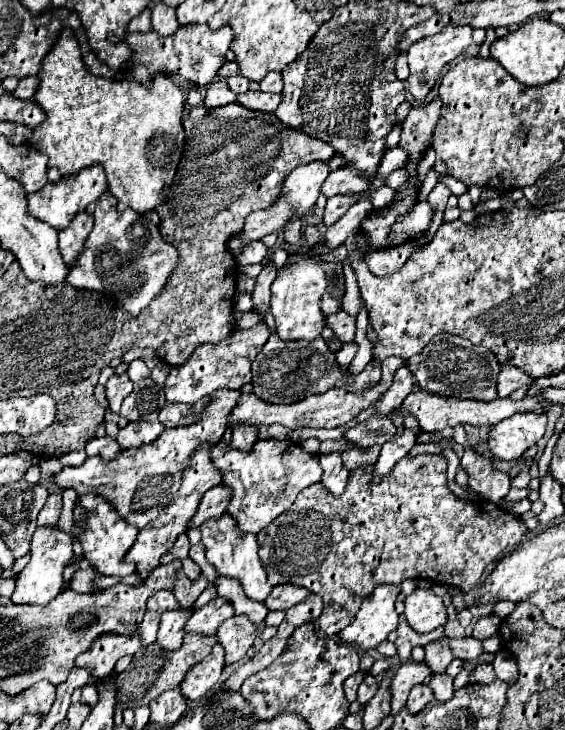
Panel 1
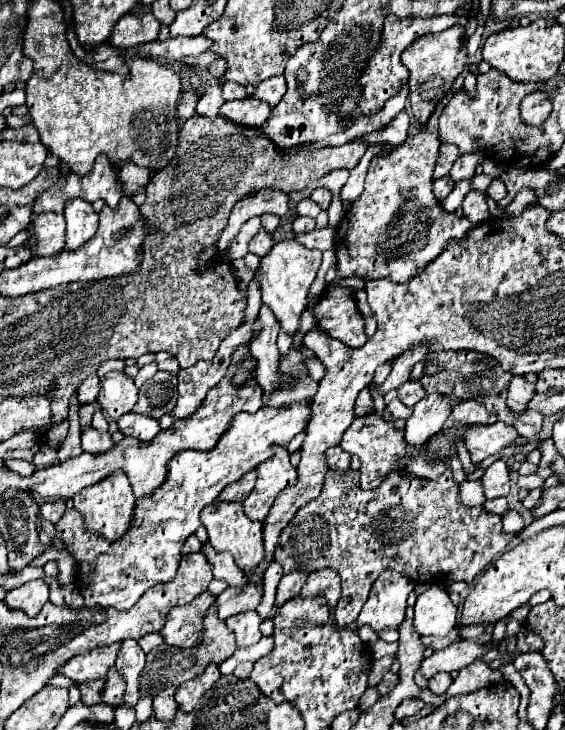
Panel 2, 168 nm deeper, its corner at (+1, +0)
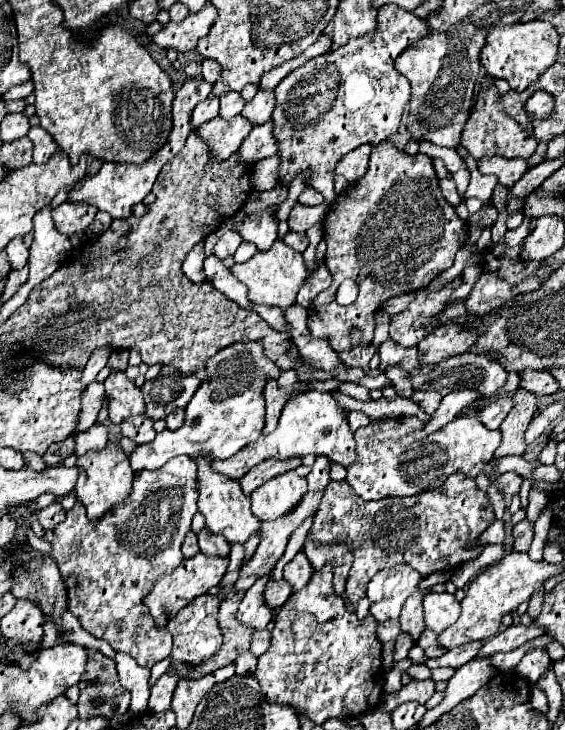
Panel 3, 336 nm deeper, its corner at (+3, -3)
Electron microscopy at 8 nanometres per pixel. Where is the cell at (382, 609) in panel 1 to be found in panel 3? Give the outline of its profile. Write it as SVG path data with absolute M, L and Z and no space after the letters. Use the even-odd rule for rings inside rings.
M407 563L379 571L367 587L367 597L371 601L373 617L383 623L387 619L397 619L405 599L417 589L421 575Z

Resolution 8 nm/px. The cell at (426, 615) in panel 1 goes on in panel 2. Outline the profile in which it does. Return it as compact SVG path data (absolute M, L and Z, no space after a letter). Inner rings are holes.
M431 586L427 588L415 602L415 616L413 616L413 628L419 636L443 636L457 624L457 606L449 600L449 594L443 586Z

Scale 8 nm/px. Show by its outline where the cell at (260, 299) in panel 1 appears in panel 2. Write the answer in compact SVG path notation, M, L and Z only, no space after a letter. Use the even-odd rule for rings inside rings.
M267 304L261 306L259 310L259 324L261 330L257 332L257 336L251 338L249 342L249 350L251 356L255 356L257 360L257 382L261 384L265 396L271 394L277 386L277 362L279 362L279 350L277 350L277 334L279 334L279 322L275 320L271 308Z

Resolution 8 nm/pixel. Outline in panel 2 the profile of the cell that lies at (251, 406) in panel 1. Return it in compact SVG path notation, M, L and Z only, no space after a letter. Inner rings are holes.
M417 344L415 348L403 352L397 360L393 360L393 368L391 368L391 374L387 376L387 380L385 380L381 386L377 386L375 390L381 392L381 394L385 394L385 392L389 392L391 388L399 388L403 382L407 382L413 364L419 362L419 360L423 360L423 358L427 356L427 352L429 352L429 350L427 350L425 344Z

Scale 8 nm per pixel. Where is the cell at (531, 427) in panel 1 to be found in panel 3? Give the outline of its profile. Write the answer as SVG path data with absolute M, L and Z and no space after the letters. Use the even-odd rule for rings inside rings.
M471 409L433 433L423 433L423 423L419 423L417 417L375 419L367 427L355 431L355 441L357 461L347 467L345 481L359 497L371 501L437 489L455 471L477 477L493 459L493 453L501 443L501 431L489 431Z

